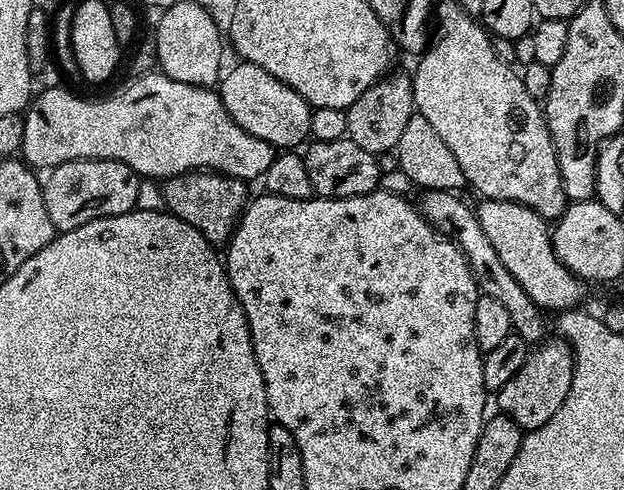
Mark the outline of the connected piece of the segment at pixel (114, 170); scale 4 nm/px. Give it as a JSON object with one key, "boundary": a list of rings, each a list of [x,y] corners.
{"boundary":[[[80,158],[52,167],[44,175],[41,191],[54,231],[74,230],[91,220],[119,216],[135,208],[135,195],[142,179],[127,164],[115,160]]]}

